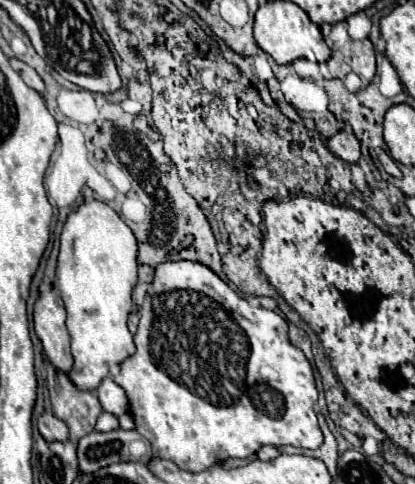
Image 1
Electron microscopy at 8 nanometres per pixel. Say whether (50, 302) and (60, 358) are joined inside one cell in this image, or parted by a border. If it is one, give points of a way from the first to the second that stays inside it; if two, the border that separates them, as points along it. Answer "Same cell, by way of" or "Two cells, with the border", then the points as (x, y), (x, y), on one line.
Same cell, by way of (44, 311)

